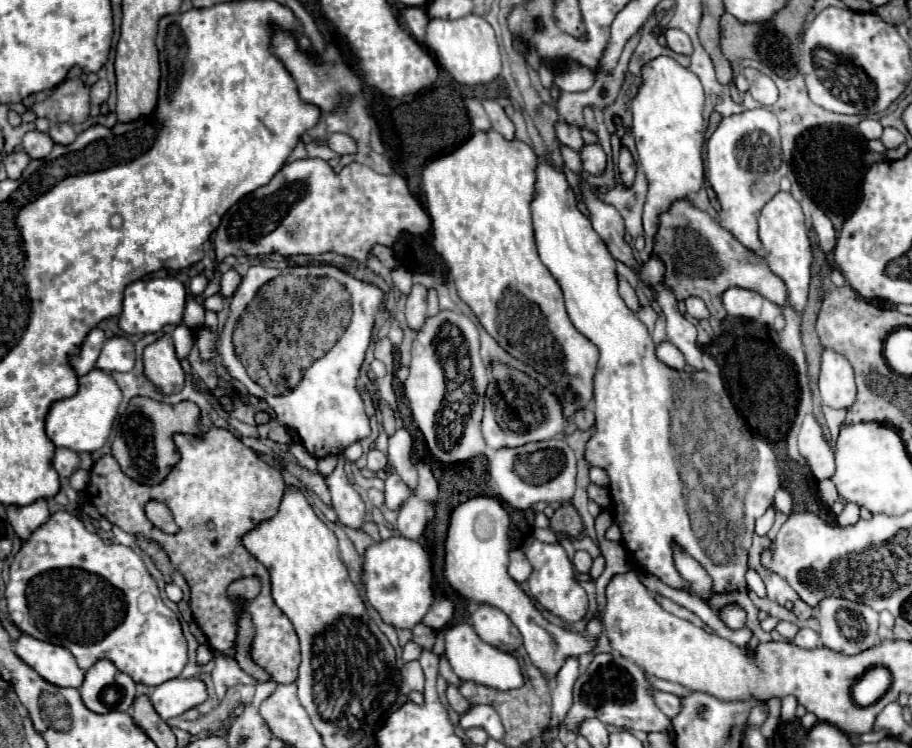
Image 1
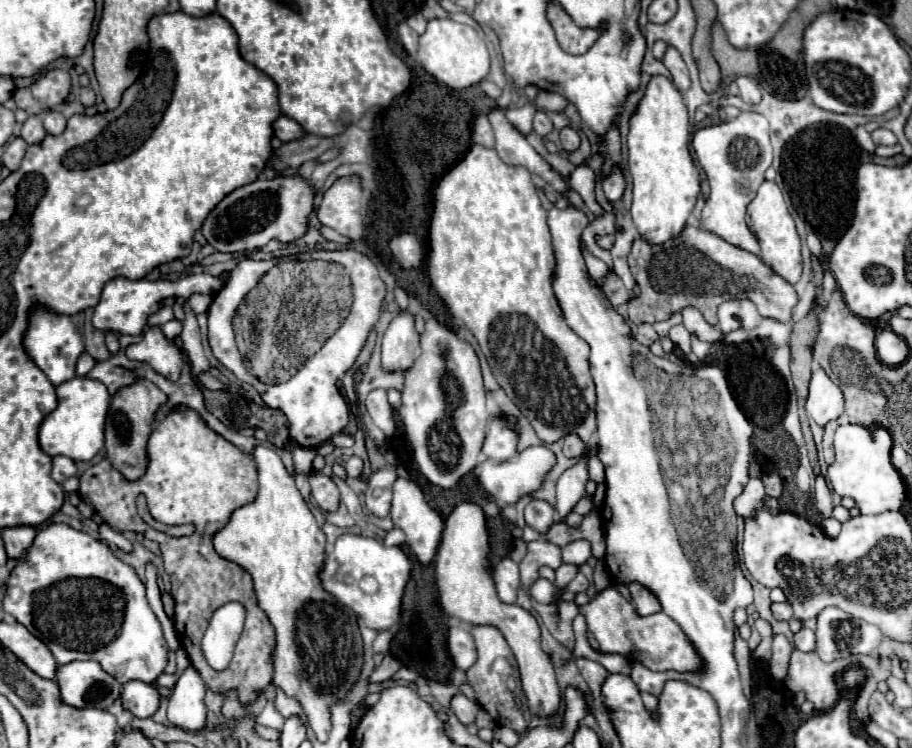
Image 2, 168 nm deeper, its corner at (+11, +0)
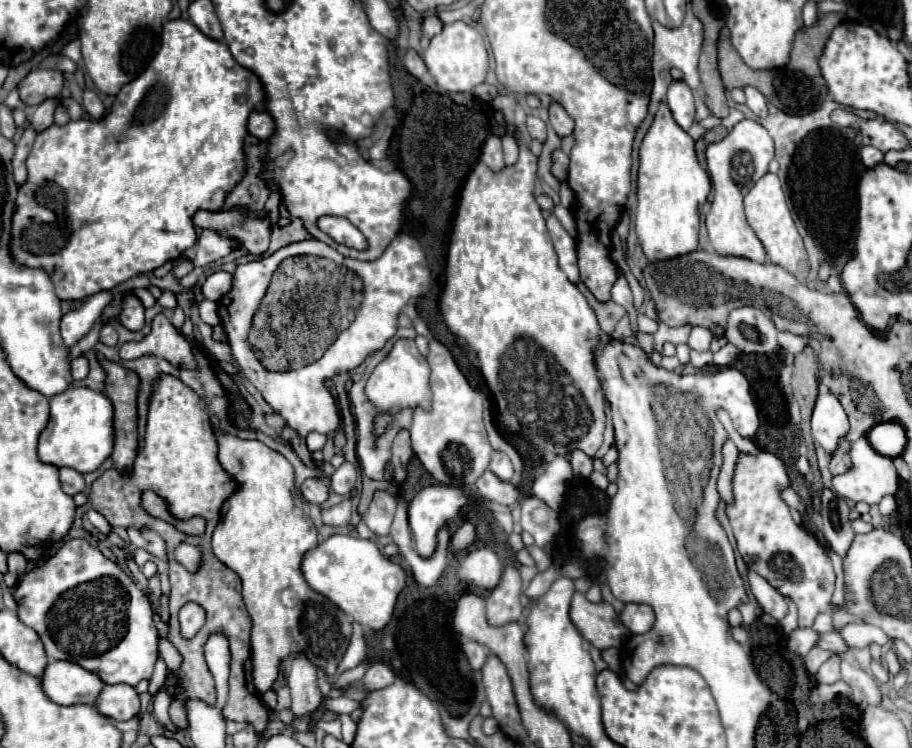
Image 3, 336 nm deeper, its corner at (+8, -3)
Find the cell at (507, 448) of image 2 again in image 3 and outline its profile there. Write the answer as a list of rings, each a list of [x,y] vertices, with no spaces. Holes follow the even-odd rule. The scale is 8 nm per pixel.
[[[494,450],[494,452],[492,452],[490,470],[492,470],[496,476],[500,476],[502,480],[512,480],[512,476],[514,476],[512,462],[510,462],[508,454],[506,454],[506,452],[502,452],[502,450]]]

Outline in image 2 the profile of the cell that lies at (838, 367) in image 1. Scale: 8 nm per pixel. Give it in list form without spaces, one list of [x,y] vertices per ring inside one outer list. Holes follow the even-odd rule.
[[[819,367],[813,371],[813,379],[809,385],[809,403],[807,415],[819,427],[825,427],[829,421],[835,421],[843,413],[843,393],[841,389],[827,377],[827,373]]]

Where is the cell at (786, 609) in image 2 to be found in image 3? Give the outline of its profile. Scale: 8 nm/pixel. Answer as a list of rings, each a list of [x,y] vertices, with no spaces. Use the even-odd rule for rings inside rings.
[[[748,570],[748,582],[750,582],[750,590],[756,596],[756,600],[760,602],[762,610],[766,614],[770,614],[776,622],[780,622],[788,614],[784,596],[780,592],[776,592],[762,576],[756,576],[756,572],[752,572],[752,570]]]

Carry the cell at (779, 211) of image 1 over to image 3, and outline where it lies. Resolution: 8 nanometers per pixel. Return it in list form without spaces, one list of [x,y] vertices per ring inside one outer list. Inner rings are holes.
[[[766,174],[752,186],[752,190],[744,198],[744,210],[746,210],[748,224],[752,226],[752,230],[756,232],[758,240],[762,242],[762,246],[766,250],[768,260],[772,264],[782,266],[792,276],[796,276],[800,282],[804,282],[808,276],[808,270],[810,270],[808,256],[804,250],[802,236],[798,234],[796,224],[786,206],[786,198],[784,198],[784,192],[782,192],[782,186],[780,186],[780,180],[776,174]]]

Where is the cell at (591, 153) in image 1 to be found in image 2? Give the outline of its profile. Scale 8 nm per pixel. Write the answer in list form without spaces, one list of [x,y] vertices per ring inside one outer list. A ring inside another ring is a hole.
[[[563,127],[559,131],[559,139],[561,139],[561,145],[565,151],[575,151],[579,147],[579,135],[573,127]]]

